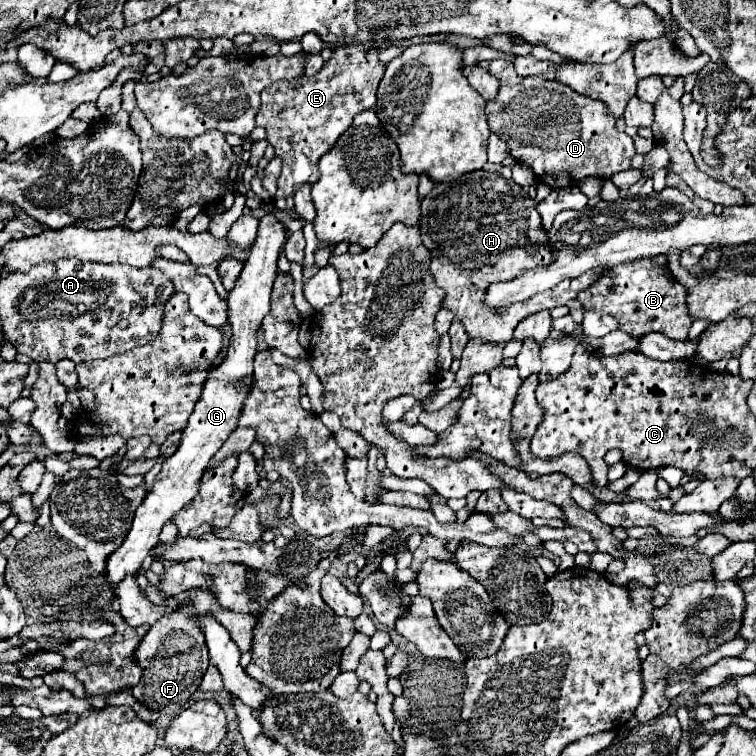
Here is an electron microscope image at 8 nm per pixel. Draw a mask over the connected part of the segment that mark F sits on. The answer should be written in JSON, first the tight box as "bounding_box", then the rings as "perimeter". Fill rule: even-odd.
{"bounding_box":[130,603,208,717],"perimeter":[[[184,603],[178,611],[158,619],[158,623],[150,627],[138,643],[134,661],[142,667],[142,677],[138,685],[130,685],[132,697],[152,711],[160,711],[166,717],[176,717],[198,689],[208,669],[208,649],[200,621],[194,613],[194,605]]]}

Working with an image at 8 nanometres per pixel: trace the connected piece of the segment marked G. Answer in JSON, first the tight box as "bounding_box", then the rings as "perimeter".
{"bounding_box":[86,215,286,613],"perimeter":[[[274,215],[262,217],[258,237],[250,247],[250,259],[244,263],[244,269],[236,281],[236,287],[230,291],[228,321],[232,327],[232,337],[230,337],[228,353],[224,361],[220,361],[220,365],[208,375],[202,399],[196,403],[196,409],[190,415],[188,427],[182,433],[182,443],[178,451],[162,463],[162,471],[154,479],[152,489],[148,491],[142,505],[136,509],[132,529],[128,531],[124,543],[108,557],[106,569],[104,569],[104,575],[106,575],[104,585],[98,587],[98,593],[90,597],[86,605],[90,613],[100,613],[108,609],[112,605],[112,599],[116,597],[114,593],[116,585],[124,581],[124,577],[128,575],[138,575],[144,557],[158,545],[160,541],[158,535],[164,523],[170,521],[190,499],[196,497],[202,475],[206,473],[206,465],[210,463],[210,457],[214,457],[214,453],[222,447],[226,437],[238,427],[238,413],[242,413],[242,401],[250,393],[252,375],[254,375],[252,363],[258,353],[256,335],[262,327],[262,319],[270,311],[270,293],[276,279],[276,261],[284,241],[286,241],[286,231],[282,223]]]}

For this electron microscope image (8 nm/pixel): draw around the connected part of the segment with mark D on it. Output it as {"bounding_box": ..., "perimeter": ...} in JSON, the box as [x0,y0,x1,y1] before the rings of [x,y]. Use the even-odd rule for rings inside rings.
{"bounding_box":[486,59,636,189],"perimeter":[[[506,59],[492,61],[490,73],[500,81],[500,87],[494,101],[486,103],[488,127],[492,133],[508,143],[510,155],[518,163],[528,165],[542,183],[550,185],[552,189],[562,189],[578,185],[584,177],[610,179],[614,173],[626,171],[630,167],[630,161],[636,153],[632,137],[628,137],[626,133],[620,135],[620,131],[616,129],[616,121],[606,113],[606,105],[602,101],[580,95],[558,81],[548,81],[542,77],[520,77],[516,75],[514,65]]]}

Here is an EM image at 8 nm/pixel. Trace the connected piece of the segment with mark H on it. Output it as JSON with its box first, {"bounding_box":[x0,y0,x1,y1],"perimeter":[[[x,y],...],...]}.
{"bounding_box":[420,171,554,343],"perimeter":[[[472,171],[462,175],[454,183],[436,183],[436,187],[428,193],[426,199],[422,199],[422,217],[420,217],[420,231],[426,247],[432,253],[430,271],[436,279],[436,283],[446,291],[444,307],[454,313],[456,319],[460,319],[472,339],[480,337],[490,343],[508,343],[512,339],[514,327],[530,313],[542,311],[542,299],[530,297],[527,301],[517,302],[502,309],[490,309],[484,303],[486,287],[490,283],[498,281],[512,281],[516,275],[522,273],[522,269],[538,267],[538,265],[550,265],[554,259],[554,253],[548,247],[548,237],[542,227],[542,217],[536,211],[534,199],[528,195],[526,187],[504,179],[498,173],[490,171]]]}

